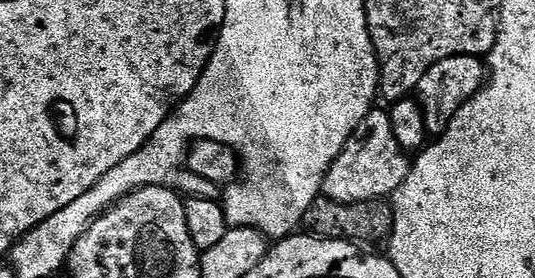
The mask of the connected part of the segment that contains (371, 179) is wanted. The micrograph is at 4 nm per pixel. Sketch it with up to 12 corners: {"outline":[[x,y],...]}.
{"outline":[[376,106],[323,178],[322,195],[394,197],[412,161]]}

